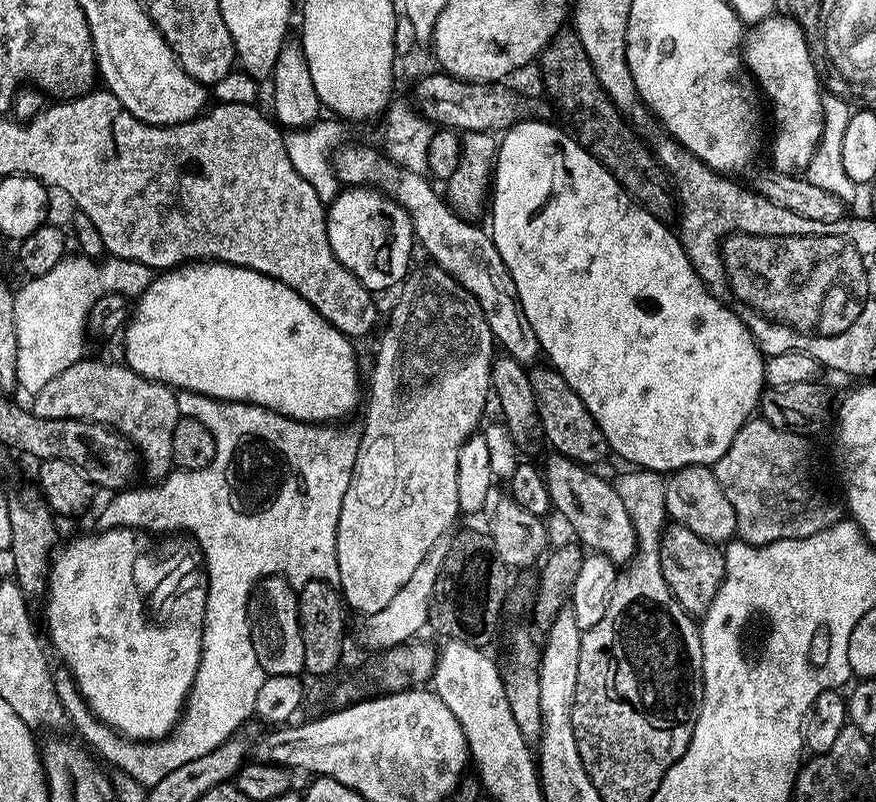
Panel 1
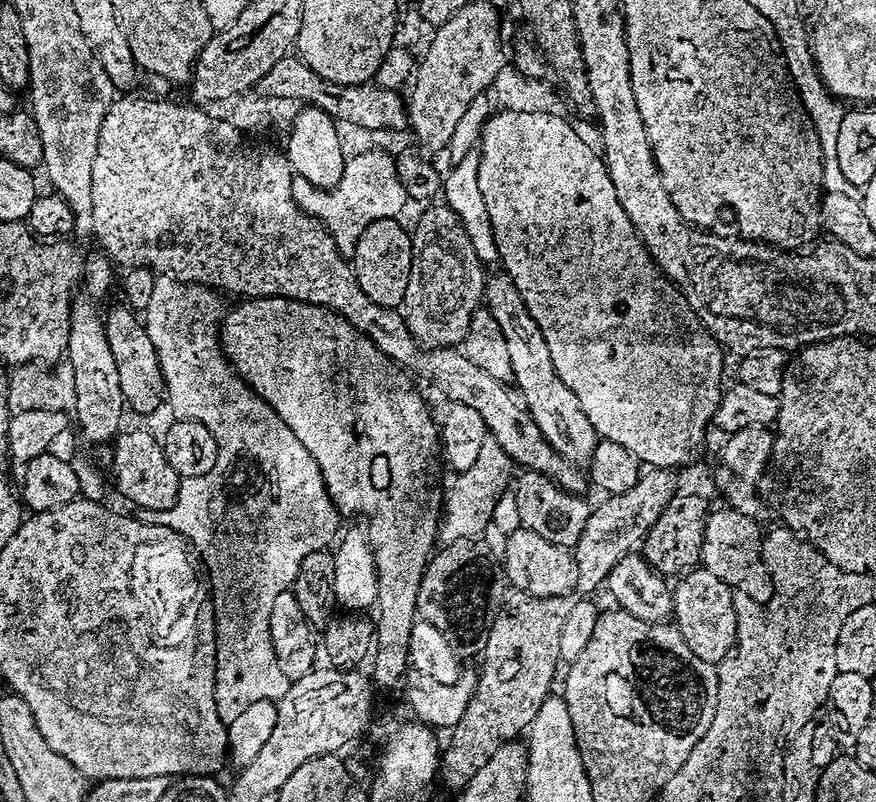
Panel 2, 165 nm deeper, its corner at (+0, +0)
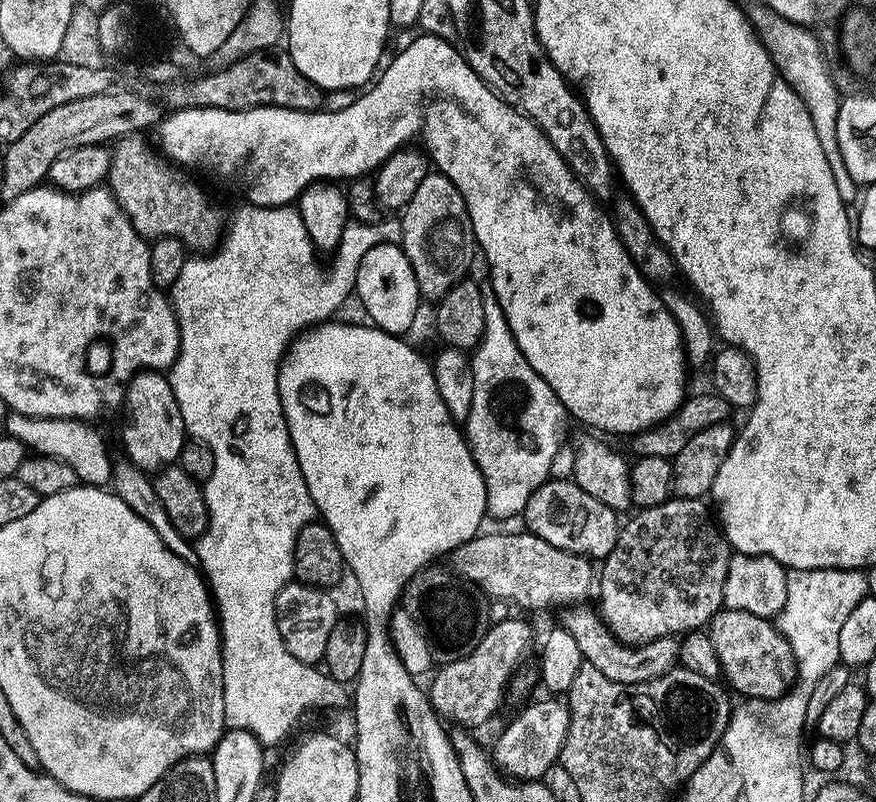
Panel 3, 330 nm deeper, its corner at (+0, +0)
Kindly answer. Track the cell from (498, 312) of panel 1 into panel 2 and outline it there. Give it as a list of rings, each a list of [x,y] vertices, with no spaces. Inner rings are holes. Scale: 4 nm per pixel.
[[[497,270],[485,279],[483,303],[490,314],[494,314],[498,326],[502,326],[510,353],[510,366],[514,369],[514,387],[522,394],[534,422],[538,422],[538,430],[542,430],[546,440],[562,454],[562,458],[577,466],[587,465],[598,443],[594,426],[590,418],[586,418],[586,410],[582,410],[582,402],[578,402],[574,390],[558,378],[546,338],[542,338],[542,330],[538,330],[538,322],[530,318],[530,310],[526,310],[526,302],[522,302],[522,294],[518,294],[518,286],[514,286],[507,272]]]

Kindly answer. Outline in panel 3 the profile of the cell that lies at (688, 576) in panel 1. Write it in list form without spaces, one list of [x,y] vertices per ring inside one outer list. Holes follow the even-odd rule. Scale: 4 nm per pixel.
[[[722,607],[712,616],[706,634],[714,642],[723,679],[728,679],[727,687],[733,693],[741,692],[744,698],[753,700],[777,700],[779,696],[788,693],[796,683],[796,659],[790,650],[790,642],[769,617],[746,614],[746,610]]]

